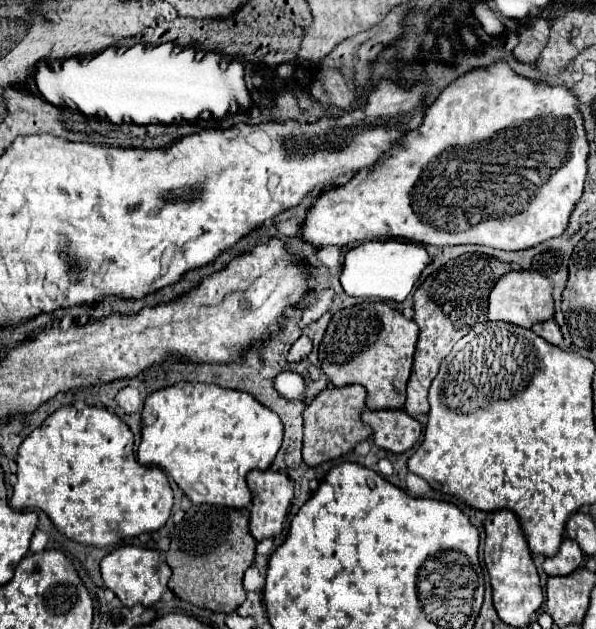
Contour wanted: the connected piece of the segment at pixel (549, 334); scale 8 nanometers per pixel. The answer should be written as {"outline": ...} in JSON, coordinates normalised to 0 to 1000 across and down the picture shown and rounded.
{"outline":[[[930,507],[899,514],[899,517],[893,520],[893,526],[896,526],[899,533],[906,533],[909,539],[916,539],[919,545],[926,545],[926,548],[940,548],[940,545],[943,545],[943,529],[940,529],[940,520],[933,517]]]}

